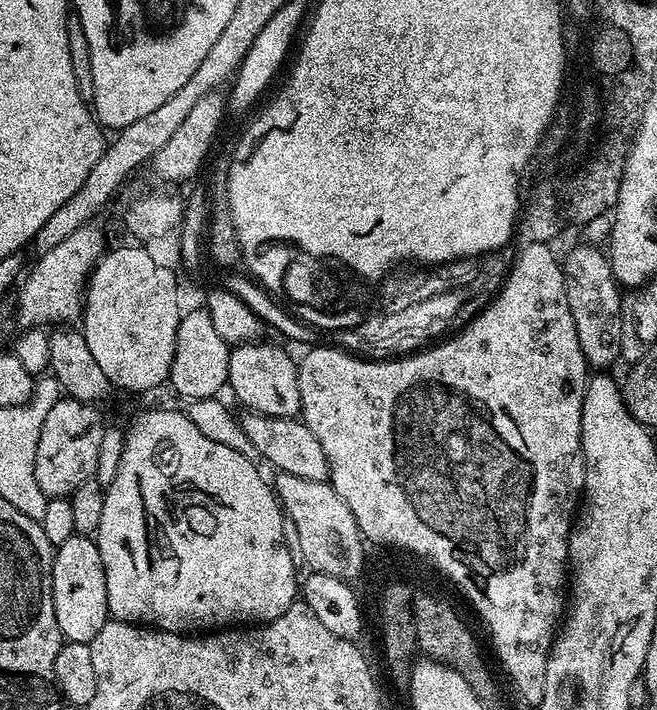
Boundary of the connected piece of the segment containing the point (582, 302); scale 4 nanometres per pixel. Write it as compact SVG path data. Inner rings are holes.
M578 246L572 249L566 258L563 257L561 268L567 302L574 317L583 356L591 369L609 369L608 366L619 361L623 336L623 293L613 273L612 263L601 249L599 251L592 246Z

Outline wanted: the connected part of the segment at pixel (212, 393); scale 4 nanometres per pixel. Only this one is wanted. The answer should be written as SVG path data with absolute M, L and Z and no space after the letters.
M200 306L200 308L192 308L183 313L180 318L180 325L178 326L178 334L176 335L176 341L174 342L174 362L170 366L170 374L168 375L168 380L174 391L180 395L180 398L184 400L201 400L202 398L216 398L221 395L220 391L225 391L226 385L228 383L228 371L230 370L230 345L223 340L218 334L218 329L214 327L214 321L210 318L207 307Z

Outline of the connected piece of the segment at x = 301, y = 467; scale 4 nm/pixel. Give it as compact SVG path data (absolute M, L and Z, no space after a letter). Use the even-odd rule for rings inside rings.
M245 411L239 417L242 430L246 430L246 436L251 449L256 450L268 464L276 467L277 473L295 474L297 478L310 478L311 480L329 479L328 459L326 450L322 450L322 442L310 430L303 419L290 416L267 416L261 412Z

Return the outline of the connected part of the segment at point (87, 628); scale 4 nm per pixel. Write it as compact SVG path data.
M71 536L55 549L52 557L52 597L54 618L58 618L58 630L67 642L91 644L94 634L108 623L106 602L106 574L95 539L90 536Z

